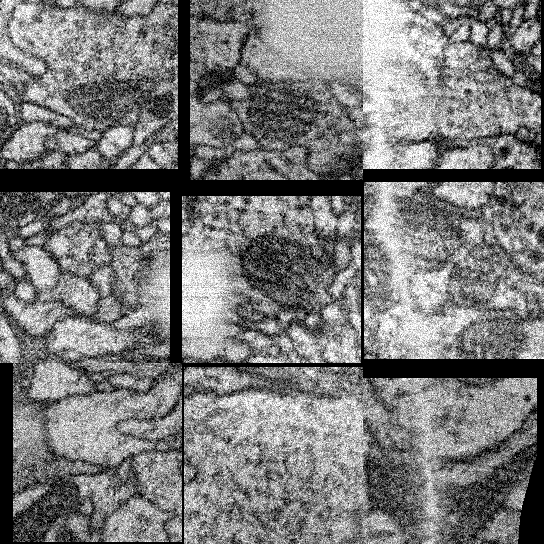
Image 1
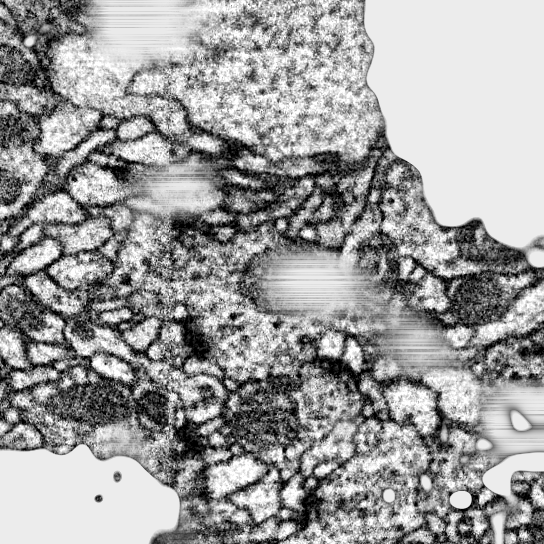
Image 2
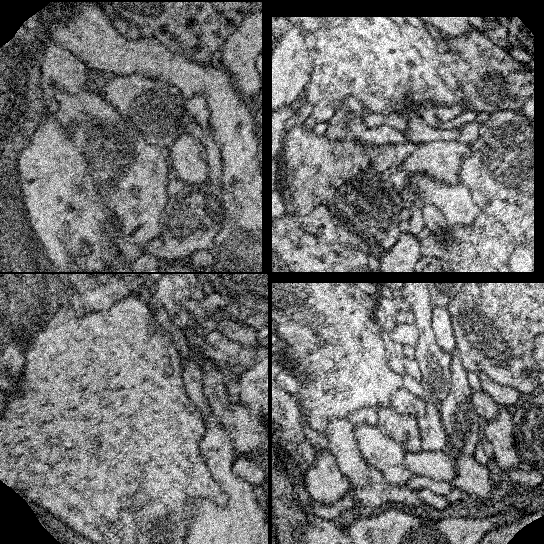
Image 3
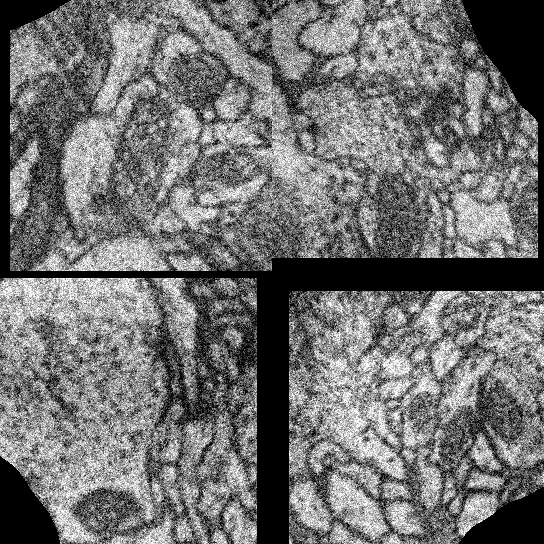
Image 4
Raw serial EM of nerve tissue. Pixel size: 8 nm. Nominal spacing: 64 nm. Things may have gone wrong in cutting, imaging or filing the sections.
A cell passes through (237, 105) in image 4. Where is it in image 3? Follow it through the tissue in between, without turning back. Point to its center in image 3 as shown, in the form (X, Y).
(196, 106)

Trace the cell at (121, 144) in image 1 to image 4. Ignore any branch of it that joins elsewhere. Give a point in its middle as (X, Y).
(446, 356)

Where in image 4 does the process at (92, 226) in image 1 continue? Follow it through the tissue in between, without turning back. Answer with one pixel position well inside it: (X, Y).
(368, 476)

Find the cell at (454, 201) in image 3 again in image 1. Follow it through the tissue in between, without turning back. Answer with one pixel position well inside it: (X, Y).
(270, 66)

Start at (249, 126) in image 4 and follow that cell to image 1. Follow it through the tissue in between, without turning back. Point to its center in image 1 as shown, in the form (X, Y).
(432, 285)

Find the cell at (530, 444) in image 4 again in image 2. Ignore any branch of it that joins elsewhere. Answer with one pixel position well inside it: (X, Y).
(92, 440)

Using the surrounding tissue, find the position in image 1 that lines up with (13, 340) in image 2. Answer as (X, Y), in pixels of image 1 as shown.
(26, 150)

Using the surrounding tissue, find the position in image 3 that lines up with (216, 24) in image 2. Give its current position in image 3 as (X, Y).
(114, 473)

